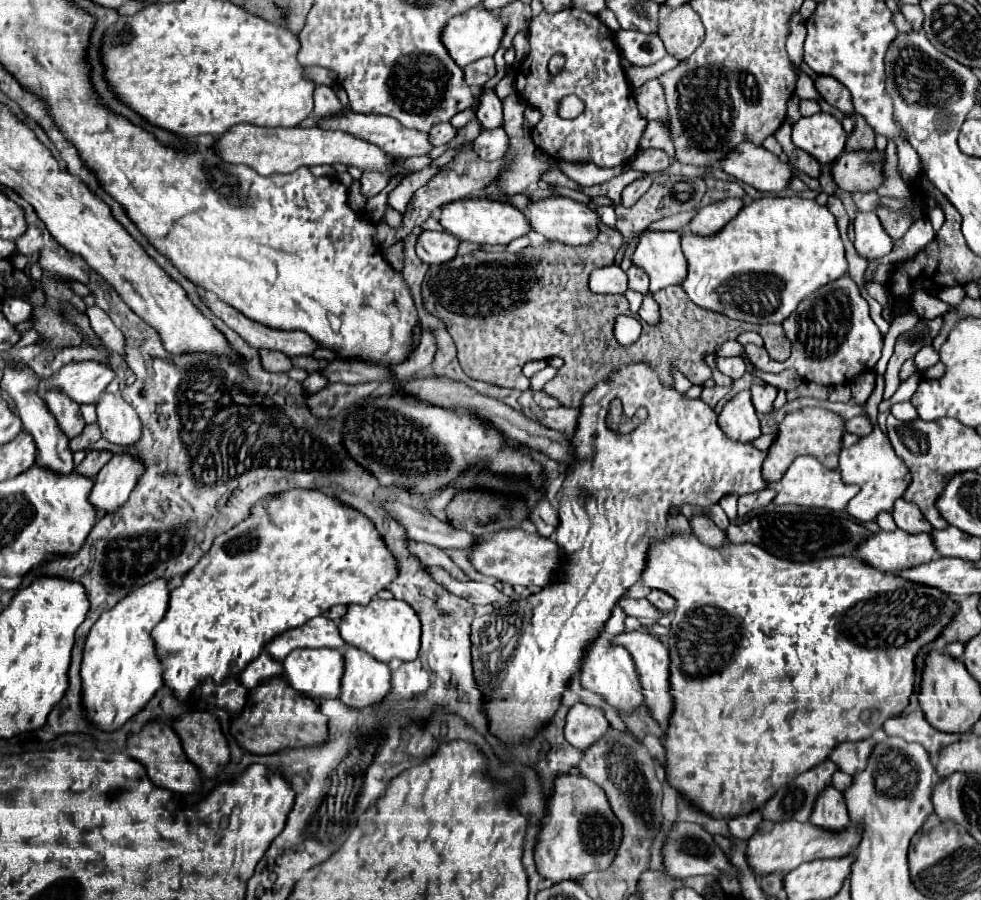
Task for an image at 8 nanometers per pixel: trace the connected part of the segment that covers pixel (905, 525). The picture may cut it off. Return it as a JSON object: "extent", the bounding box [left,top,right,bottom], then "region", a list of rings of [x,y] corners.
{"extent":[892,497,934,533],"region":[[[902,497],[896,499],[892,515],[894,515],[896,525],[906,533],[928,533],[934,529],[930,521],[922,515],[922,511],[914,503],[904,501]]]}

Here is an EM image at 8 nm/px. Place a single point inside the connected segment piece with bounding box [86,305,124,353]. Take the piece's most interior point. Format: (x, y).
(101, 325)

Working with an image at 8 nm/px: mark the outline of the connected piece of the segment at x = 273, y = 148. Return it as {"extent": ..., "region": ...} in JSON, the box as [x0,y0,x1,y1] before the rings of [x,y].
{"extent":[218,123,410,181],"region":[[[240,123],[240,127],[232,127],[232,131],[224,133],[218,139],[218,153],[228,163],[244,163],[258,171],[260,175],[272,173],[292,173],[298,167],[314,167],[314,165],[334,165],[344,163],[346,167],[358,167],[360,171],[378,171],[390,173],[390,181],[396,177],[408,177],[410,173],[404,169],[404,159],[390,157],[384,149],[358,139],[346,131],[326,131],[320,127],[258,127]]]}

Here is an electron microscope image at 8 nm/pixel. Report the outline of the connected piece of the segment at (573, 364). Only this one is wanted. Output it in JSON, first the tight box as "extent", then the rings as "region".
{"extent":[422,227,758,407],"region":[[[600,227],[600,235],[592,245],[584,247],[568,247],[562,243],[542,243],[538,247],[526,247],[520,253],[488,253],[488,251],[472,251],[464,257],[454,257],[452,261],[430,267],[424,281],[422,281],[422,301],[424,309],[430,315],[436,315],[442,319],[448,327],[448,333],[452,335],[456,347],[458,347],[458,361],[464,369],[464,373],[472,379],[480,379],[486,383],[494,383],[500,387],[514,387],[521,391],[530,387],[530,380],[524,380],[520,384],[520,369],[526,361],[532,359],[550,359],[550,357],[562,357],[564,365],[558,369],[556,377],[544,385],[544,393],[558,399],[564,407],[580,407],[580,399],[584,391],[588,391],[592,385],[606,379],[612,369],[620,369],[626,363],[646,361],[652,363],[662,381],[672,383],[670,377],[670,365],[676,365],[692,383],[706,383],[712,377],[710,367],[706,365],[704,357],[714,353],[722,343],[736,339],[744,331],[758,331],[758,325],[744,323],[730,319],[722,313],[706,311],[692,303],[682,287],[666,287],[656,291],[656,303],[660,305],[660,323],[648,325],[642,321],[642,335],[640,341],[624,347],[614,339],[614,319],[618,315],[630,315],[628,299],[624,295],[598,295],[590,293],[588,277],[596,269],[598,249],[596,243],[614,243],[614,237],[622,237],[618,229]]]}

